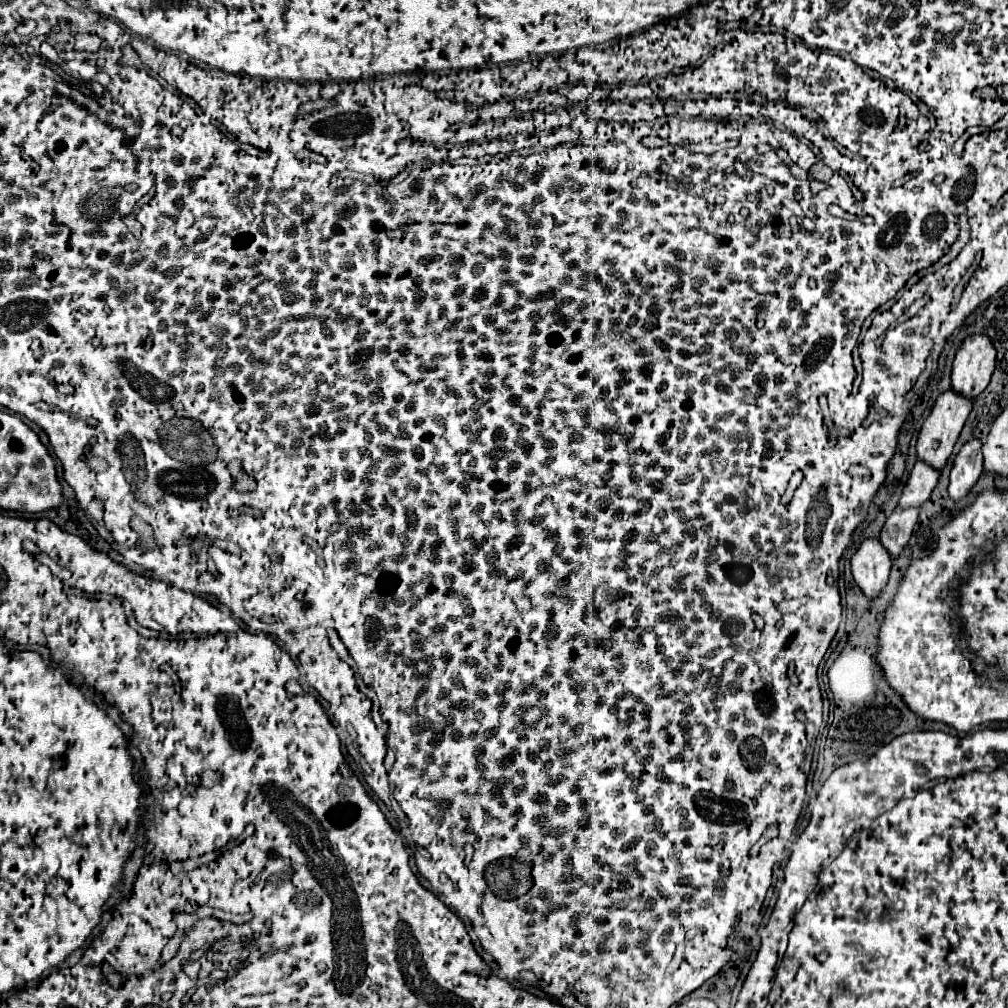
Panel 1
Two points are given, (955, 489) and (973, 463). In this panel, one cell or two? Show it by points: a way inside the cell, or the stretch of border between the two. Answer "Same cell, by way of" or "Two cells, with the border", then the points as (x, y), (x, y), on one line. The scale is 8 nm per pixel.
Same cell, by way of (969, 470)

